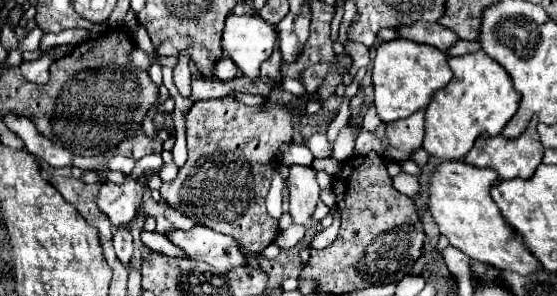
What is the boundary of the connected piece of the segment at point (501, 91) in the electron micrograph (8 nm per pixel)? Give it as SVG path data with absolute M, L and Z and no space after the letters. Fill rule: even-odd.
M483 50L473 52L473 54L463 54L463 56L451 56L449 58L449 66L453 70L453 80L447 84L447 88L443 88L441 92L435 92L431 104L425 110L425 140L423 140L423 148L437 158L443 160L461 160L467 156L467 152L473 148L475 140L481 134L489 134L489 136L497 136L503 126L513 118L513 114L517 112L517 106L521 102L521 94L515 90L511 76L507 74L507 70L503 66L499 66L499 62L491 60Z

